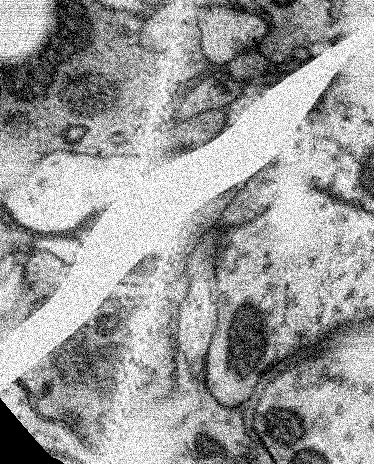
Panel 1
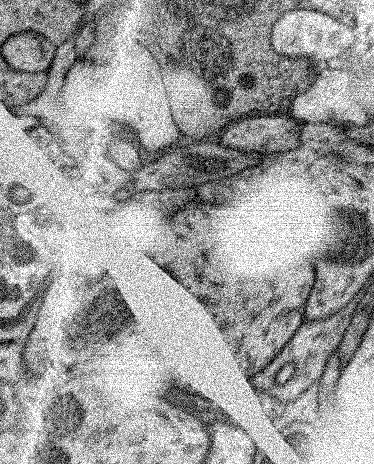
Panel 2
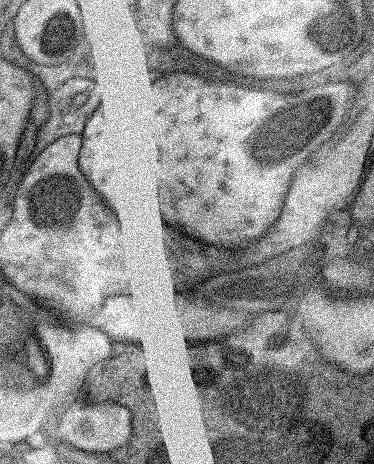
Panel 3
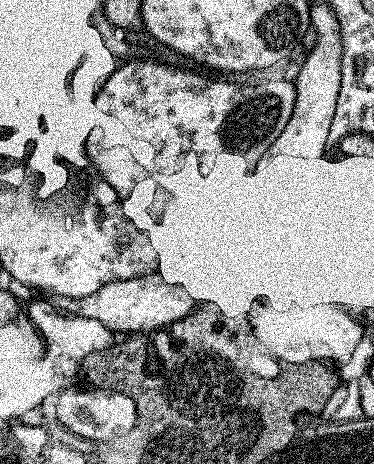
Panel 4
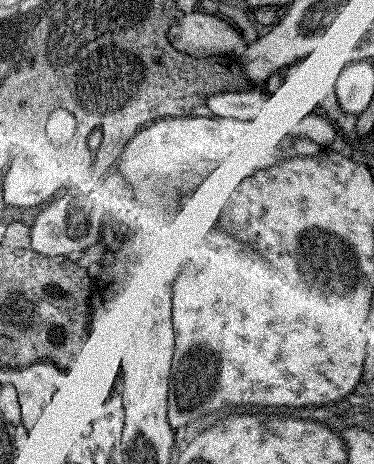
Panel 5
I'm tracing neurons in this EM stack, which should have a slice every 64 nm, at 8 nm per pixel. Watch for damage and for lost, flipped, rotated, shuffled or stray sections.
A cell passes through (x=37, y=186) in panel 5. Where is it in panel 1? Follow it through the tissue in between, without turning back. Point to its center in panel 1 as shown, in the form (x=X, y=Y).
(x=63, y=187)

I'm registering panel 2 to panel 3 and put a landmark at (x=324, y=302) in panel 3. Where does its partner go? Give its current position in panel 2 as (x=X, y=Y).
(x=145, y=122)

